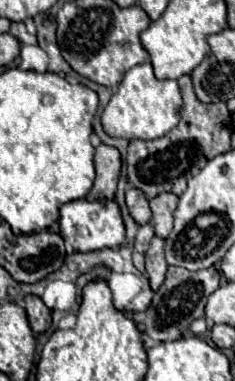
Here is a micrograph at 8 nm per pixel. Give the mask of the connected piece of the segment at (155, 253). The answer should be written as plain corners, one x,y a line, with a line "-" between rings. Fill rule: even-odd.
154,236
146,252
146,274
148,274
152,290
158,290
162,286
166,270
168,270
168,264
164,258
164,240

